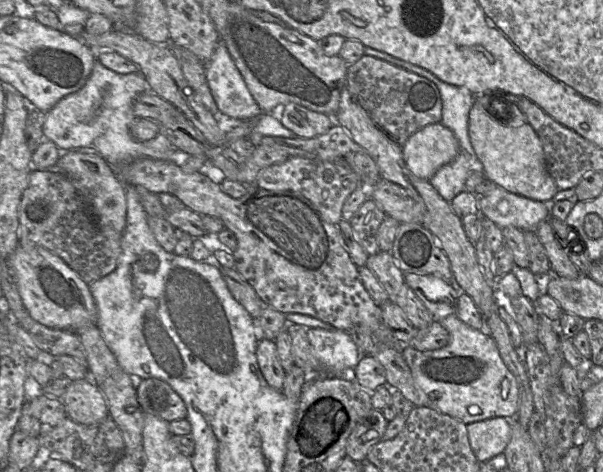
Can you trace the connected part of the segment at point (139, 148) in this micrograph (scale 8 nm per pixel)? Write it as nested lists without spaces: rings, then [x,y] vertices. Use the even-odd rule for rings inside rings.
[[[96,59],[91,74],[83,87],[62,98],[52,109],[43,114],[42,129],[44,137],[52,141],[62,152],[79,151],[96,154],[103,158],[112,168],[147,157],[174,162],[181,166],[191,156],[176,148],[163,134],[158,133],[153,139],[143,142],[134,140],[130,134],[130,125],[135,119],[133,102],[139,94],[148,90],[148,82],[139,71],[119,74],[106,68]]]

